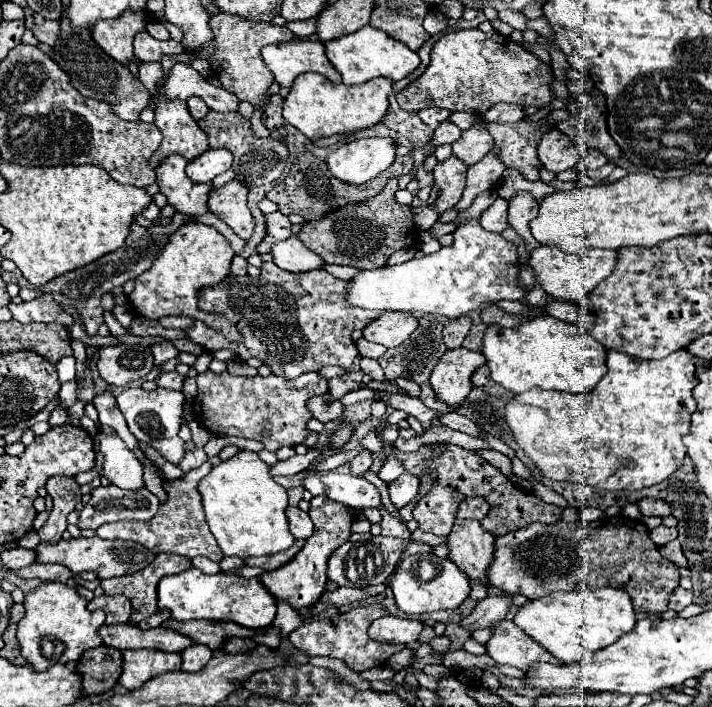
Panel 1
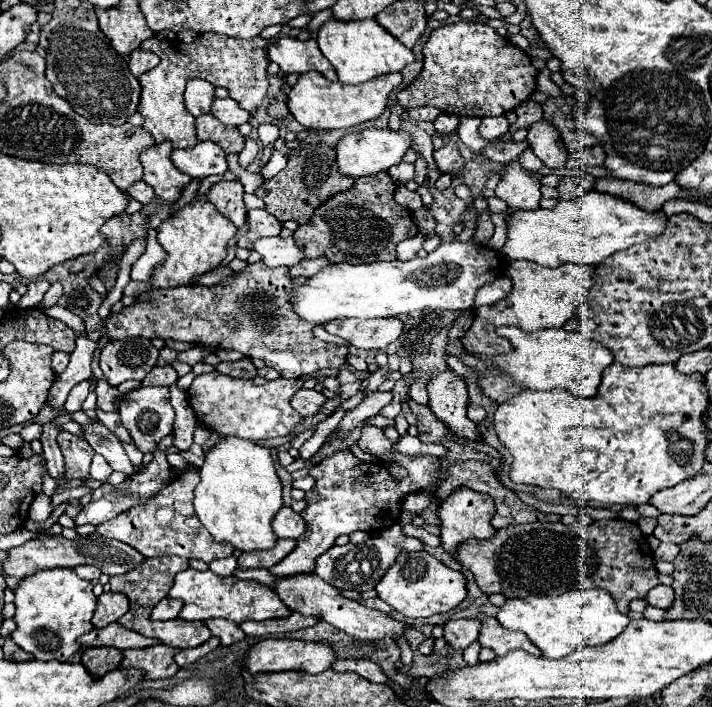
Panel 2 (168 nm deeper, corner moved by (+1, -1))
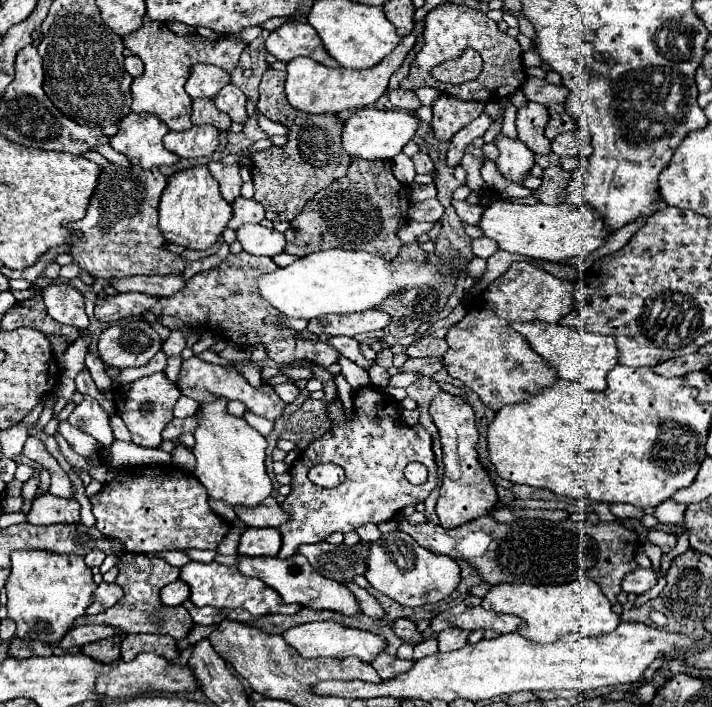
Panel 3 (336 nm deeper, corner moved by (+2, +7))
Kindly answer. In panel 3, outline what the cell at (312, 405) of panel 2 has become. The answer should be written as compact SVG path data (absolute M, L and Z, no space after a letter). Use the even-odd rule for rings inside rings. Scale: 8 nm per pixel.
M280 384L280 386L274 386L274 390L284 402L292 402L300 394L300 390L294 384Z

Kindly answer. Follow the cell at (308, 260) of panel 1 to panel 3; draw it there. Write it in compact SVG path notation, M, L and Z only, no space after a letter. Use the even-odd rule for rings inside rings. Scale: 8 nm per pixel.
M244 224L236 230L238 242L248 254L254 256L276 256L284 252L286 238L282 232L276 232L274 228L264 228L260 224Z

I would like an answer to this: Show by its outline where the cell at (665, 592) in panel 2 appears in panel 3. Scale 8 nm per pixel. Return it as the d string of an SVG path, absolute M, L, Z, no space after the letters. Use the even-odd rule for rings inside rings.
M638 568L630 574L626 574L624 582L622 582L622 588L624 592L632 592L632 594L642 594L646 590L650 590L652 586L656 586L656 574L652 570L644 570L644 568Z

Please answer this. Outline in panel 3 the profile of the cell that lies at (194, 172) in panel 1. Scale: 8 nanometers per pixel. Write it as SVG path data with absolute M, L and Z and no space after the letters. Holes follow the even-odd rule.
M192 126L184 132L168 132L164 146L180 158L212 156L218 150L220 132L214 126Z

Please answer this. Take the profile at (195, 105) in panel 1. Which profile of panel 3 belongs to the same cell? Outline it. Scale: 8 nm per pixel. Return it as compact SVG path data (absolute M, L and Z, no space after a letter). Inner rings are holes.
M210 64L192 66L192 74L186 84L186 92L190 98L214 98L220 88L230 84L230 74Z

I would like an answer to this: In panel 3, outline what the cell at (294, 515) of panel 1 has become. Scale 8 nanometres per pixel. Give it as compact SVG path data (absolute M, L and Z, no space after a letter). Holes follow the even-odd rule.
M272 496L266 498L256 508L236 508L236 514L242 522L246 522L248 526L256 526L256 528L266 528L266 526L278 528L280 524L286 524L286 520L290 518L288 512L284 512L282 506Z

